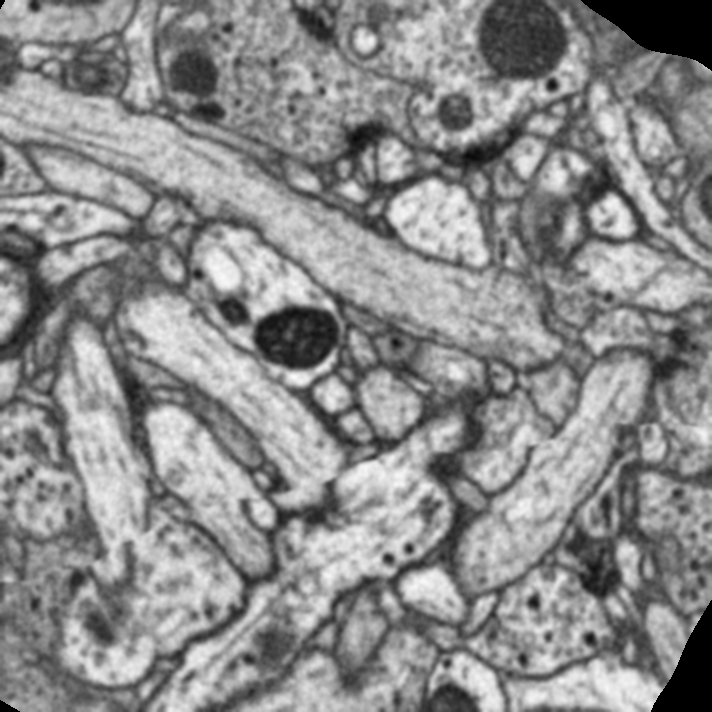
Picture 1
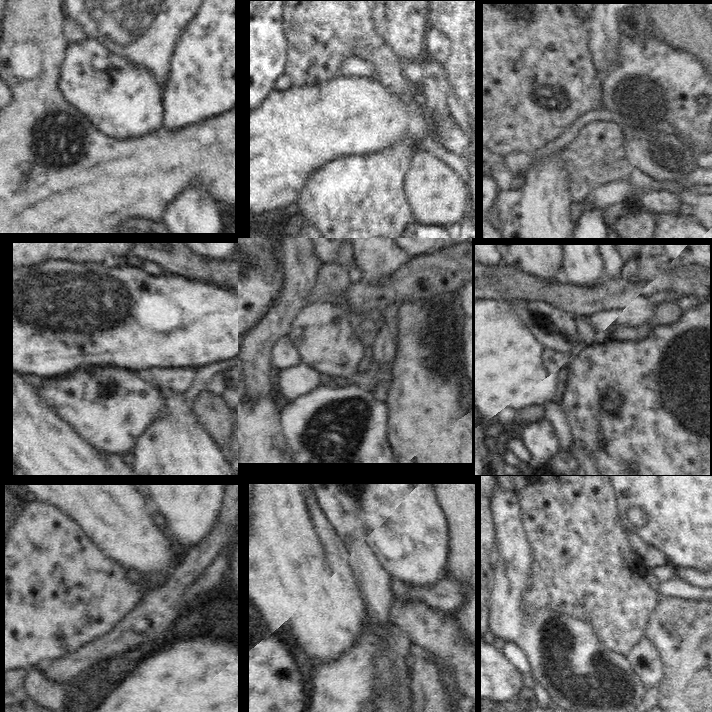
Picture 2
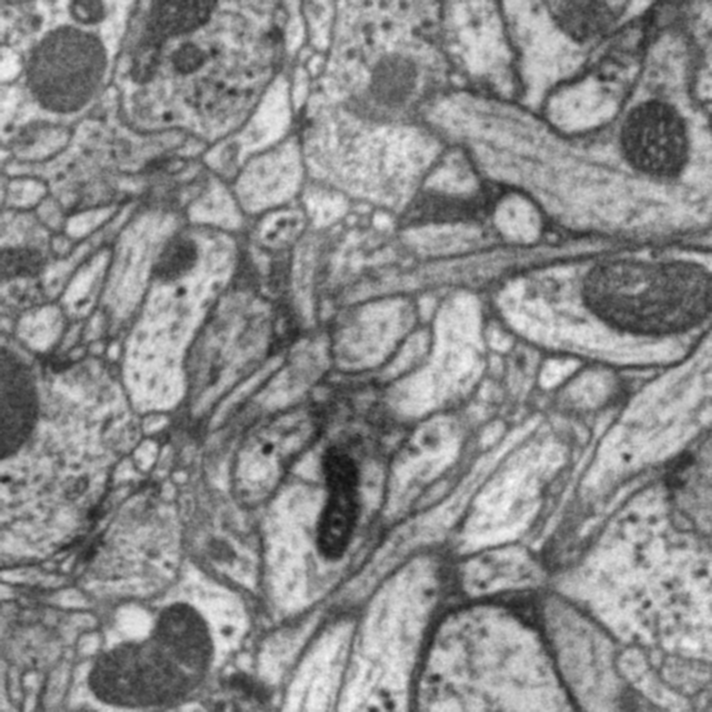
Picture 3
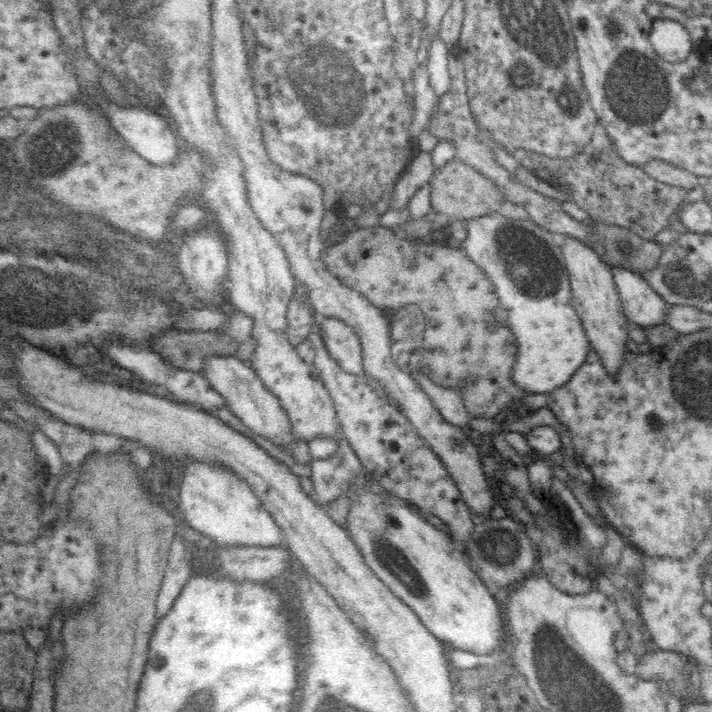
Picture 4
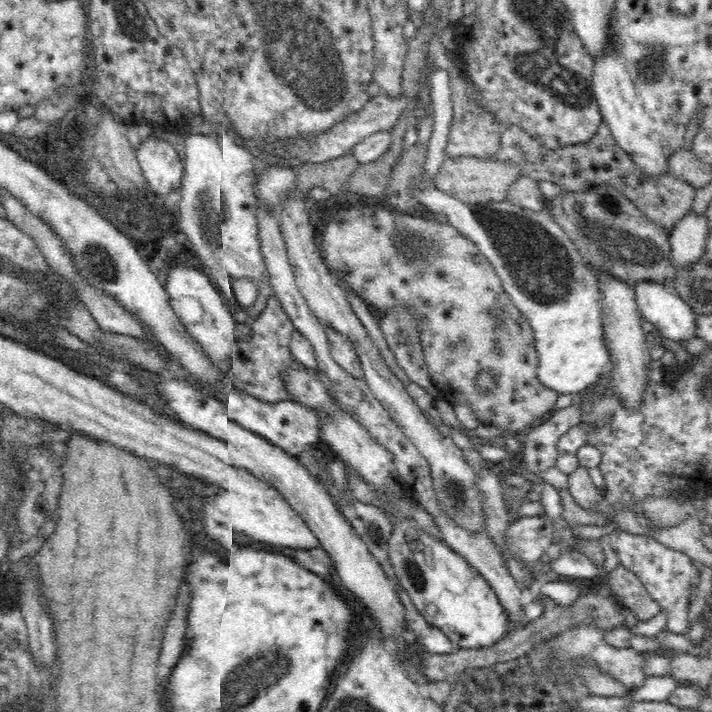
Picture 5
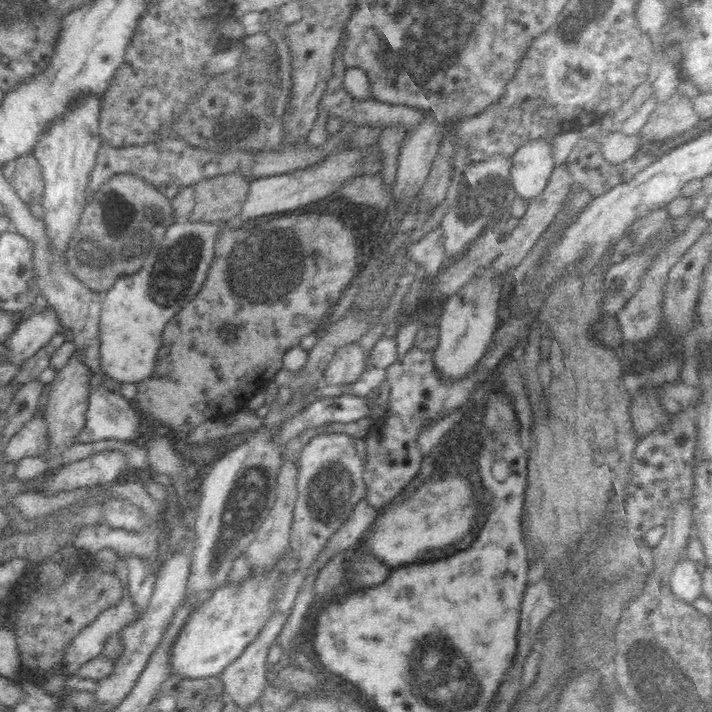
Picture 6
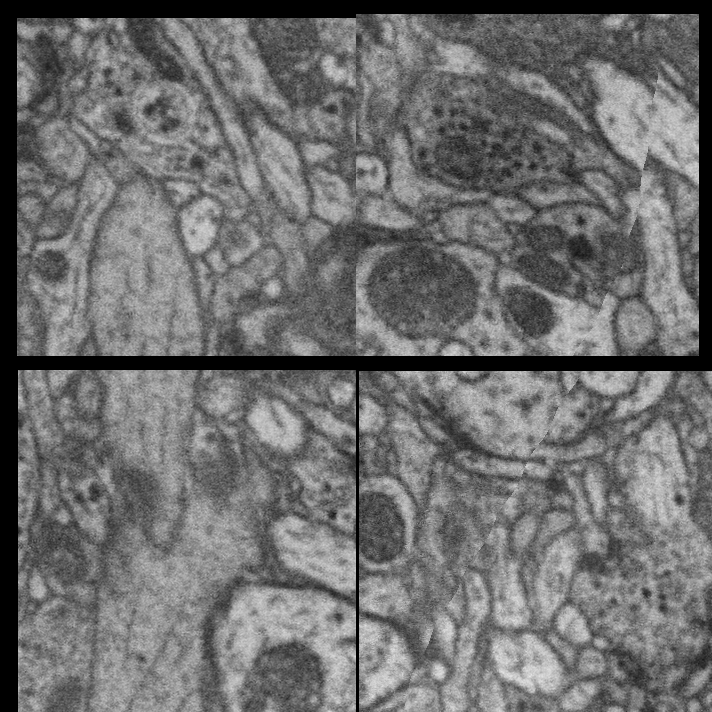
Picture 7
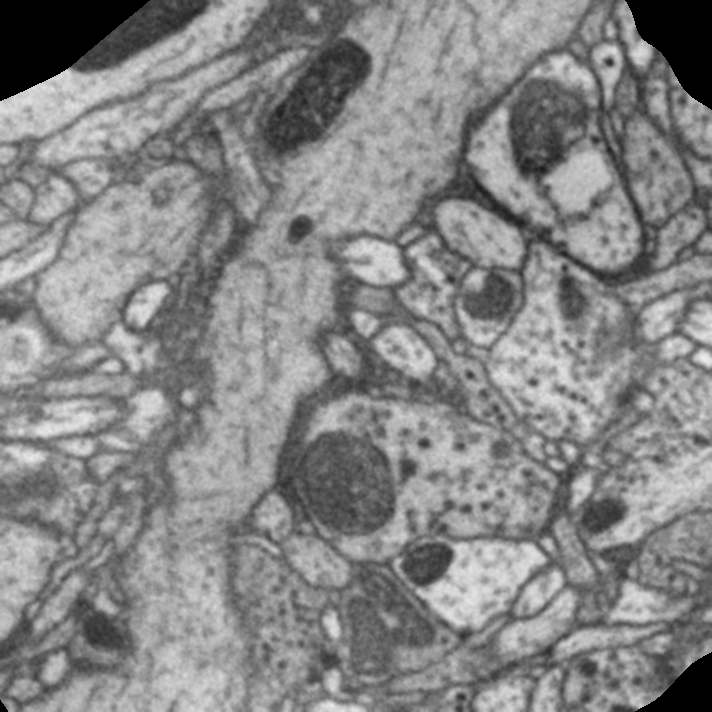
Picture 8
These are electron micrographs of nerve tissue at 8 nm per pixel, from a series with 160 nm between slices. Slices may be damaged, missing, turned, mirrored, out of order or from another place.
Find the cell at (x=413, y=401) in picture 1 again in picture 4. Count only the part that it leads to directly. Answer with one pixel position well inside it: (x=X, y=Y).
(x=344, y=345)

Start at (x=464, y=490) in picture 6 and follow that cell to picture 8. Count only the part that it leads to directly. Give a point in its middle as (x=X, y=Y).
(x=484, y=237)

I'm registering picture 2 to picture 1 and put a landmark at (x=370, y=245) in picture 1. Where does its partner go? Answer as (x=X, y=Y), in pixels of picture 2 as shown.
(x=447, y=405)

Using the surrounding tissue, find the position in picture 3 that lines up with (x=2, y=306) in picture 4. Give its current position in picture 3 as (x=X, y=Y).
(x=701, y=308)

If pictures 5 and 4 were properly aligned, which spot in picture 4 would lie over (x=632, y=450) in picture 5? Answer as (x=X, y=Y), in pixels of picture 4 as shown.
(x=627, y=446)

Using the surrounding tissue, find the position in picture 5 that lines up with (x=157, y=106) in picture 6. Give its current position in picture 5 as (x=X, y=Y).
(x=548, y=102)

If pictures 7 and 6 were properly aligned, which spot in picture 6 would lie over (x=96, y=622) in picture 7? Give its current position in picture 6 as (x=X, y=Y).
(x=620, y=592)

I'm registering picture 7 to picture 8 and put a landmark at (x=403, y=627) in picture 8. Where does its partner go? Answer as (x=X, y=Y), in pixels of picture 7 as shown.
(x=587, y=265)

